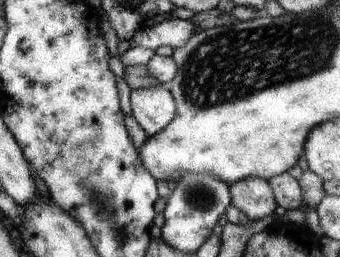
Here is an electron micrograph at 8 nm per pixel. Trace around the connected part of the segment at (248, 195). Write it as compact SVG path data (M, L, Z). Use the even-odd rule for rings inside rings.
M247 177L231 182L233 204L252 221L259 220L277 208L274 190L266 178Z

